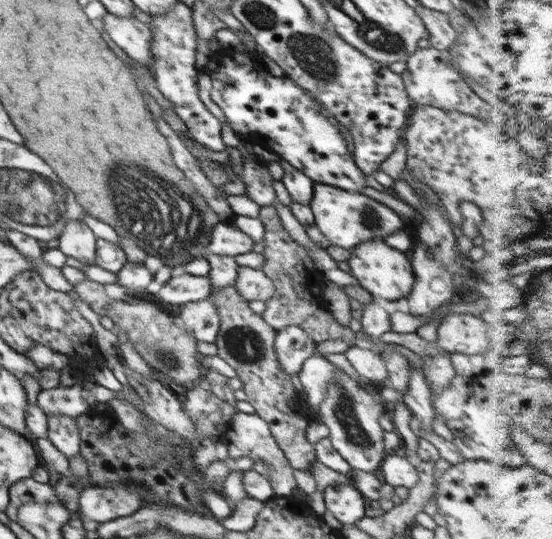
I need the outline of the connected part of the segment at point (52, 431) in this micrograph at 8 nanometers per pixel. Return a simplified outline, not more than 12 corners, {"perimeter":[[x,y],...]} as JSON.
{"perimeter":[[48,415],[51,443],[67,459],[80,453],[76,421]]}

